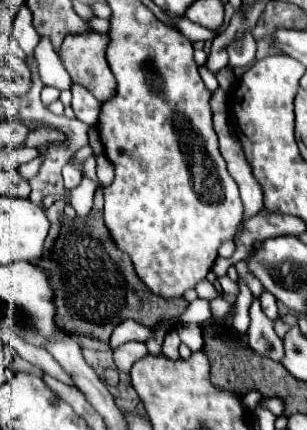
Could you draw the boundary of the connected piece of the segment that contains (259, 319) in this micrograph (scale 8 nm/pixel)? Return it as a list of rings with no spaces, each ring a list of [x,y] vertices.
[[[257,298],[253,300],[253,306],[251,306],[251,326],[247,330],[247,338],[249,338],[249,346],[253,350],[279,362],[279,358],[283,354],[283,342],[275,334],[273,322],[263,314]]]

